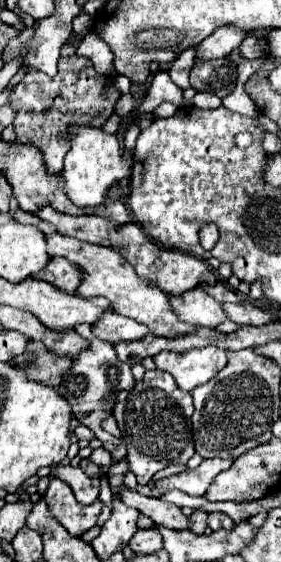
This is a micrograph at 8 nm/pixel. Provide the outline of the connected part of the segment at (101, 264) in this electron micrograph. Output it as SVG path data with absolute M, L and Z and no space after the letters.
M22 209L16 211L16 219L20 223L30 223L30 221L38 221L36 227L46 235L48 239L48 253L52 253L52 257L66 257L68 261L76 263L80 269L84 269L84 281L80 283L80 287L76 289L76 293L80 293L82 297L106 297L108 301L112 301L112 309L120 315L132 317L144 325L148 325L148 329L158 335L158 337L166 337L166 339L174 339L180 335L188 335L192 331L196 331L198 327L188 325L186 321L182 321L172 305L170 305L170 295L164 293L154 281L138 277L134 267L114 249L102 247L102 245L92 245L92 243L80 243L76 239L68 239L62 237L60 233L56 233L56 229L46 223L36 219L32 213L26 213Z

